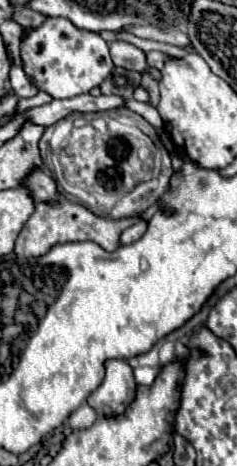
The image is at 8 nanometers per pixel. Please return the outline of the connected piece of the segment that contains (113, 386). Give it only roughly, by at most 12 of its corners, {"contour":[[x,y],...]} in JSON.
{"contour":[[123,359],[105,363],[105,379],[87,403],[115,417],[135,399],[137,383]]}

